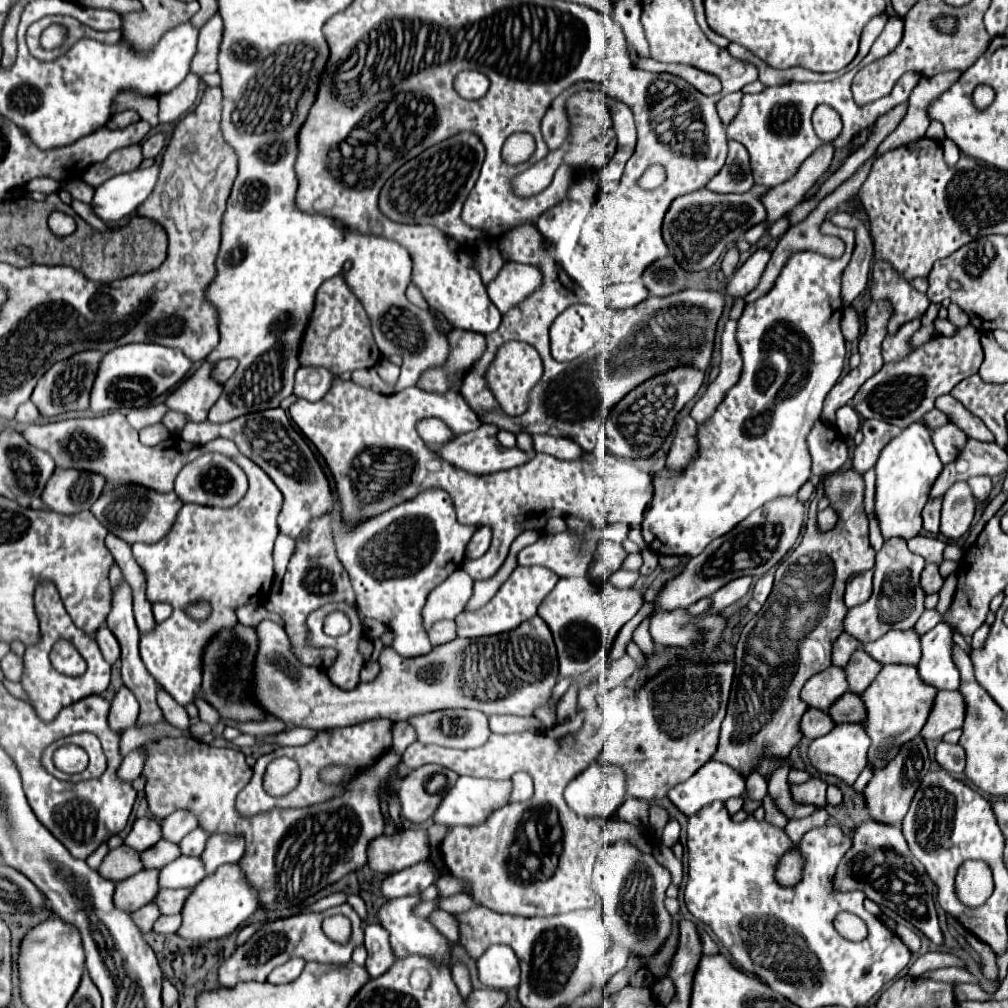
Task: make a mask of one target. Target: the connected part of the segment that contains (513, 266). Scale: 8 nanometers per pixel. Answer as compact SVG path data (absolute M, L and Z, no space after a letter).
M506 263L502 267L502 273L490 283L488 295L492 297L492 303L506 315L510 307L518 307L526 297L530 297L534 291L538 291L542 281L540 269L536 265L520 265L520 263Z

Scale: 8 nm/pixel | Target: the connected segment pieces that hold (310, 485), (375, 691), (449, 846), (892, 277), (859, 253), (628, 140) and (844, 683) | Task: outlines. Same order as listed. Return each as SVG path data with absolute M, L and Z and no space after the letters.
M266 409L260 413L250 413L244 417L238 417L230 421L228 425L210 425L210 421L204 423L186 423L184 429L180 431L180 437L188 443L204 445L216 437L226 437L232 439L240 453L258 463L264 473L276 483L276 487L284 495L284 505L278 515L278 529L280 533L298 539L308 525L324 515L330 515L334 511L336 499L330 489L330 481L312 451L312 447L306 443L306 439L292 427L290 417L286 415L284 409Z
M538 615L530 621L518 625L512 631L482 637L482 639L454 639L450 643L434 647L430 653L422 657L400 657L390 647L380 653L380 673L370 683L358 683L352 691L344 691L336 687L326 673L320 669L310 669L298 665L296 657L290 657L290 645L286 641L286 633L280 623L264 619L258 625L258 693L262 693L262 701L266 701L266 709L274 713L274 717L282 719L284 723L294 723L296 727L310 727L310 729L334 729L334 727L348 727L370 719L390 719L406 721L414 715L422 715L426 711L440 711L448 707L462 707L462 709L478 709L486 715L494 713L510 713L530 717L536 707L546 703L550 697L552 687L558 681L558 657L552 633L544 619Z
M592 705L588 709L582 709L576 713L574 719L566 723L558 723L552 729L546 729L544 733L510 733L510 735L490 735L490 739L478 747L478 749L450 749L440 745L422 745L412 743L404 753L404 765L408 769L416 769L424 763L438 763L444 765L458 775L472 775L472 777L500 777L502 779L502 761L504 767L516 767L516 771L526 771L534 779L534 797L528 803L512 803L504 805L502 809L496 809L482 825L476 827L450 827L448 835L442 841L442 853L446 867L452 875L466 879L472 883L472 897L480 901L482 907L494 909L498 913L512 913L512 915L558 915L568 913L576 909L588 909L594 903L598 903L598 895L592 891L594 881L593 868L597 855L604 847L612 845L614 841L628 841L642 853L652 853L654 843L652 837L634 827L632 823L626 823L618 817L600 819L600 817L580 817L576 815L564 801L564 787L570 779L574 779L586 765L596 761L600 757L602 745L608 739L610 731L606 725L604 713L600 705Z
M874 263L870 289L874 299L888 299L894 305L894 315L888 323L890 335L894 335L906 321L922 317L930 305L928 297L912 289L888 263Z
M842 213L842 223L838 225L850 227L856 233L856 249L854 249L850 267L846 267L846 273L842 279L842 299L844 299L844 305L850 305L866 289L872 257L874 257L874 243L872 243L868 225L852 213Z
M608 97L608 107L612 111L612 123L614 123L614 131L616 131L616 139L618 139L618 147L614 157L610 159L608 167L612 177L618 177L618 173L622 173L626 161L632 157L634 153L634 145L636 145L636 127L634 127L634 119L632 119L632 111L618 99L610 99Z
M830 665L822 673L814 675L802 689L802 699L816 709L828 711L848 691L848 679L844 667Z

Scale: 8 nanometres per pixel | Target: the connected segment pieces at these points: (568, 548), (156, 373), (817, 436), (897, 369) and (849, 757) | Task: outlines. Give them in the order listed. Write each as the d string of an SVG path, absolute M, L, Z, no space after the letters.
M566 517L566 525L568 529L560 534L547 534L542 536L535 545L524 547L518 553L518 565L542 565L552 569L558 577L574 577L574 575L586 575L590 569L590 563L594 561L594 553L600 541L594 539L584 539L584 533L590 529L600 529L594 523L588 521L578 521L576 517Z
M128 343L112 349L102 359L102 369L94 381L90 409L104 413L122 407L144 407L166 391L172 391L192 369L192 361L180 351L156 343Z
M816 421L806 443L812 457L812 475L834 473L848 461L848 447L844 445L844 439L834 427L822 421Z
M962 327L954 337L936 335L932 341L920 345L914 353L910 353L910 357L884 365L858 389L852 405L864 419L884 419L886 423L904 429L932 411L936 397L950 393L950 389L962 379L970 377L970 373L978 373L980 365L982 347L980 333L976 329Z
M840 723L836 725L828 735L818 737L810 745L810 763L824 773L836 775L848 785L852 785L860 771L866 767L868 761L868 749L870 749L870 737L866 733L866 727L862 723Z

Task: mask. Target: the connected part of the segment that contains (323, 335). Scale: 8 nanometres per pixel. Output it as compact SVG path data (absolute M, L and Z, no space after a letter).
M342 277L324 281L318 289L314 317L310 329L306 329L306 341L302 341L302 365L326 367L340 375L344 371L368 369L380 361L380 351L372 339L370 321L362 303L352 295Z

